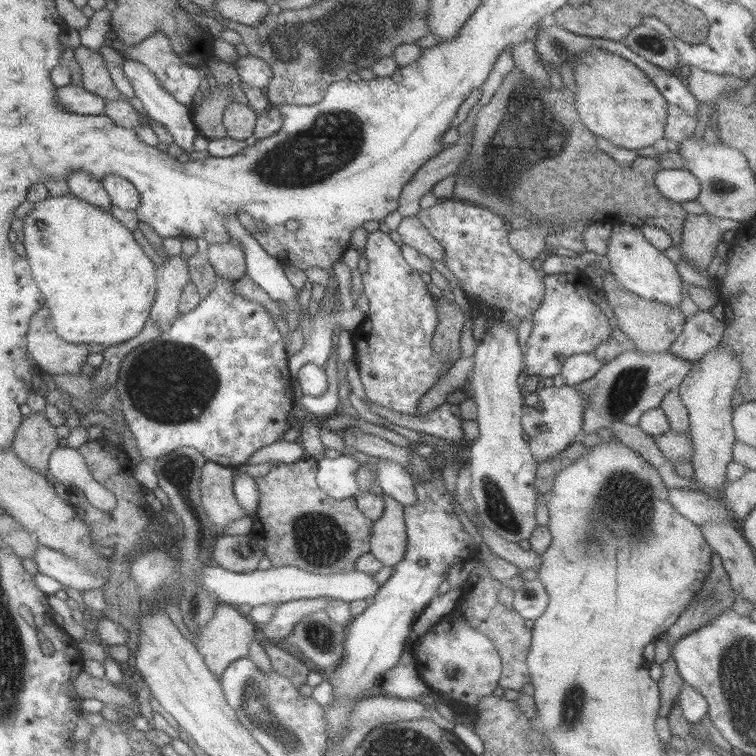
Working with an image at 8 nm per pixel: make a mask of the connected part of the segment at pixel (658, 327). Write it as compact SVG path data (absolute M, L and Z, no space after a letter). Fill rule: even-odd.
M610 272L607 275L603 274L602 278L604 283L600 292L606 296L610 308L615 313L620 330L634 341L634 350L644 354L668 352L670 344L679 337L686 322L680 305L668 306L661 302L640 298L637 294L624 289Z

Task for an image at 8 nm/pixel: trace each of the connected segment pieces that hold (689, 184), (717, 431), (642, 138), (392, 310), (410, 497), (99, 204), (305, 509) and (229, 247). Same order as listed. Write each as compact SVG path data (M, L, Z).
M661 168L654 175L658 192L676 203L694 200L700 192L698 179L686 169Z
M719 343L716 345L716 350L694 361L678 388L680 398L689 410L690 431L694 445L692 460L695 468L694 479L702 482L706 490L714 493L722 493L722 488L727 484L726 469L728 463L732 461L732 447L736 440L732 397L737 392L736 385L743 371L741 362L734 352L724 347Z
M589 50L574 65L576 112L588 130L614 146L628 150L653 147L664 138L669 103L632 62L607 50Z
M379 229L370 233L363 256L368 262L362 280L363 292L368 297L369 308L368 314L364 316L352 335L355 349L354 361L359 368L365 394L380 406L402 414L418 416L420 398L440 380L440 376L445 376L449 369L446 358L440 358L432 350L433 334L438 324L435 298L428 293L426 284L420 277L420 271L406 262L400 245L394 242L388 233Z
M379 459L374 463L378 484L382 492L403 504L414 505L417 499L415 482L406 467L395 463L393 460Z
M72 169L66 176L70 190L90 206L112 212L112 202L103 184L93 175L82 169Z
M305 456L294 464L279 463L266 475L256 477L260 500L257 514L253 517L252 533L265 556L272 561L273 568L294 566L320 575L353 572L358 558L371 552L369 540L373 521L360 512L352 497L336 500L328 496L317 483L317 470L317 460Z
M237 242L210 244L207 252L210 264L217 276L223 276L230 282L236 282L246 274L245 252Z

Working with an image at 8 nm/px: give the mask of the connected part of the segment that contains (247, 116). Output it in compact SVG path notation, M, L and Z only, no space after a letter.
M230 102L224 110L223 124L231 138L246 140L255 134L257 118L257 114L248 105Z

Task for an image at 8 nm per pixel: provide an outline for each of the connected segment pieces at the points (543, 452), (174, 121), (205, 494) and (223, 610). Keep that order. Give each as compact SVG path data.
M548 382L544 383L536 394L539 398L536 405L524 405L521 425L529 436L528 444L538 464L560 454L572 443L577 442L578 437L583 433L583 410L584 405L587 404L583 394L575 389L575 385L565 384L556 387Z
M123 56L124 63L122 64L122 72L134 87L136 93L135 102L142 108L146 116L156 122L164 125L164 128L174 137L174 143L182 148L186 154L196 152L194 150L194 139L198 136L199 132L197 126L192 121L191 107L180 104L170 92L163 88L162 84L156 80L156 76L152 74L144 64L140 61L126 58Z
M207 460L201 470L201 503L215 526L216 536L220 536L226 525L248 517L234 494L232 469Z
M220 603L210 623L198 631L196 646L208 668L220 678L231 662L249 656L250 645L258 638L256 625L249 617L242 616L237 606Z

